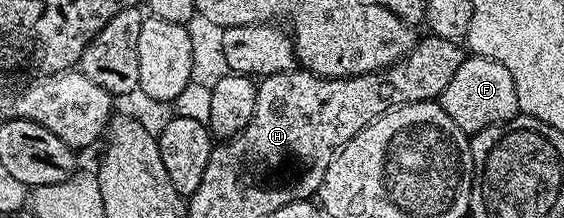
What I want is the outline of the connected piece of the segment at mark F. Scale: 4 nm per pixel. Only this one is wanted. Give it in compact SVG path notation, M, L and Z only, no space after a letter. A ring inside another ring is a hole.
M476 54L462 64L451 82L447 82L447 90L443 90L439 103L455 126L466 134L481 132L496 124L508 124L521 112L519 94L515 94L515 78L511 78L507 66Z

